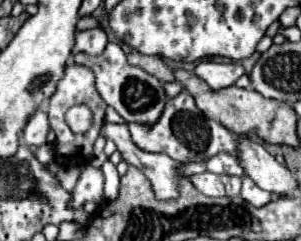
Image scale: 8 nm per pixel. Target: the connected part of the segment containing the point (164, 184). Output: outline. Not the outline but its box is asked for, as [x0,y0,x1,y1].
[101,122,179,200]

